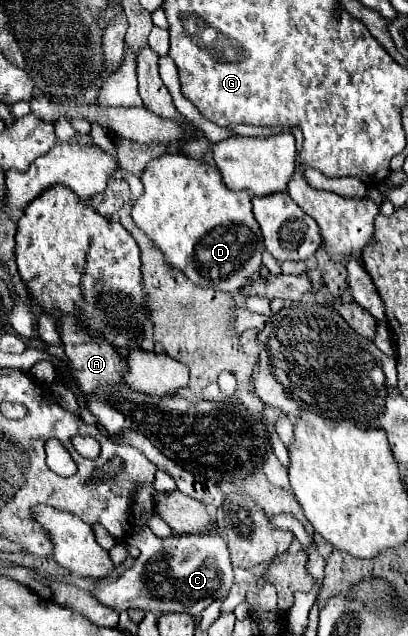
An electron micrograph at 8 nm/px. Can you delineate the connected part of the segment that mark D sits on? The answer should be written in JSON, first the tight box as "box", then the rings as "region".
{"box":[131,153,263,293],"region":[[[165,153],[153,159],[141,175],[145,193],[135,201],[131,217],[151,241],[163,251],[169,265],[181,269],[195,285],[225,293],[239,291],[247,281],[259,277],[263,241],[259,225],[251,211],[251,195],[247,191],[231,191],[223,183],[217,165],[191,159],[183,153]]]}

